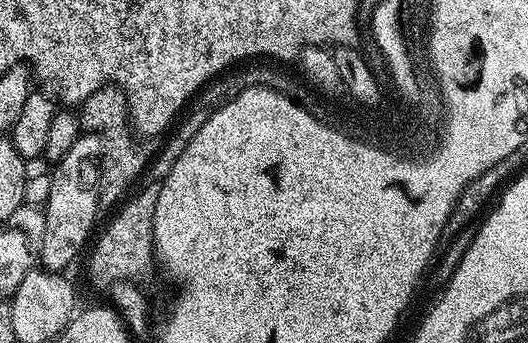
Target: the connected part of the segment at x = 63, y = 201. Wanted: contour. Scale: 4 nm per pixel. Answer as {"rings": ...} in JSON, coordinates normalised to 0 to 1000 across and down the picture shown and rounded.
{"rings":[[[150,391],[148,408],[121,446],[112,475],[93,501],[97,551],[83,595],[83,703],[72,752],[85,787],[123,793],[125,776],[155,732],[155,717],[172,706],[180,682],[178,636],[189,621],[188,542],[189,478],[197,464],[197,414],[188,394]]]}

